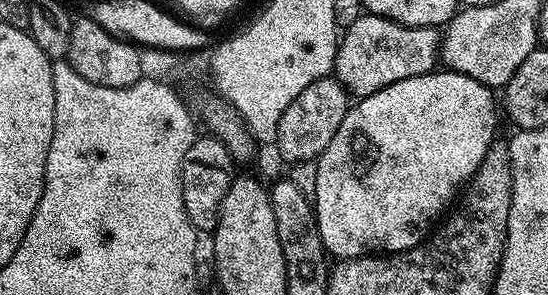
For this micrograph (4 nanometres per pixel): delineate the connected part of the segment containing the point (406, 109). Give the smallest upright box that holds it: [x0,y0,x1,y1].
[314,70,498,260]

